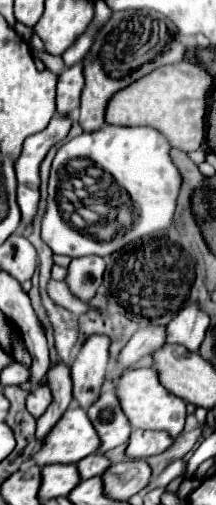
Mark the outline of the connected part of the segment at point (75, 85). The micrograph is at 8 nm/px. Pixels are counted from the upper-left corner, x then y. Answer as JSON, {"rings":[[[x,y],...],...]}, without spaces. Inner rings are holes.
{"rings":[[[82,63],[72,65],[70,69],[62,71],[58,77],[56,87],[56,113],[58,115],[74,115],[80,105],[80,91],[82,91]]]}

